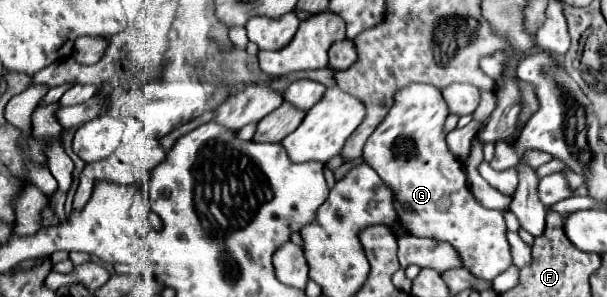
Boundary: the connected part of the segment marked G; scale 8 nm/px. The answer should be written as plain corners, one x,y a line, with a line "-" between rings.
410,84
396,94
396,102
390,108
388,116
380,122
374,134
368,138
364,146
364,160
380,174
384,184
396,192
396,212
400,212
398,220
404,230
418,238
432,238
440,242
452,244
456,248
462,268
466,268
472,276
482,280
494,280
506,268
512,266
510,246
506,240
506,222
500,210
484,208
468,186
468,176
460,160
454,158
446,144
444,120
448,116
446,102
440,92
436,92
430,84

